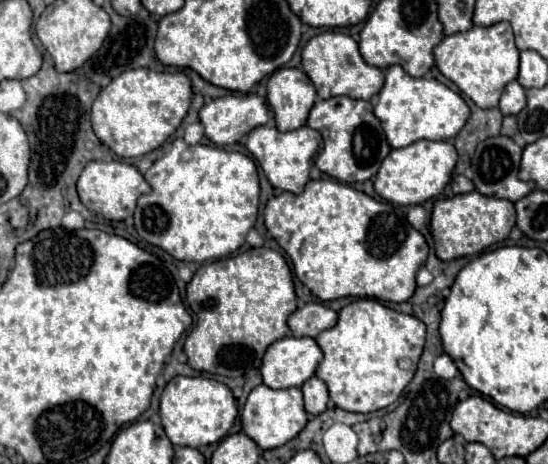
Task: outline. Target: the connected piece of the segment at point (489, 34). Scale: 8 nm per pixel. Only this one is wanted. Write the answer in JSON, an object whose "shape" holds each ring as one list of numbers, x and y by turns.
{"shape":[[507,21,495,23,491,27,471,27,465,33,455,33,445,37,435,49,435,65,437,69,453,81,469,99,475,101,481,109,497,107,503,87,517,79,519,71,519,51,513,41,513,29]]}

